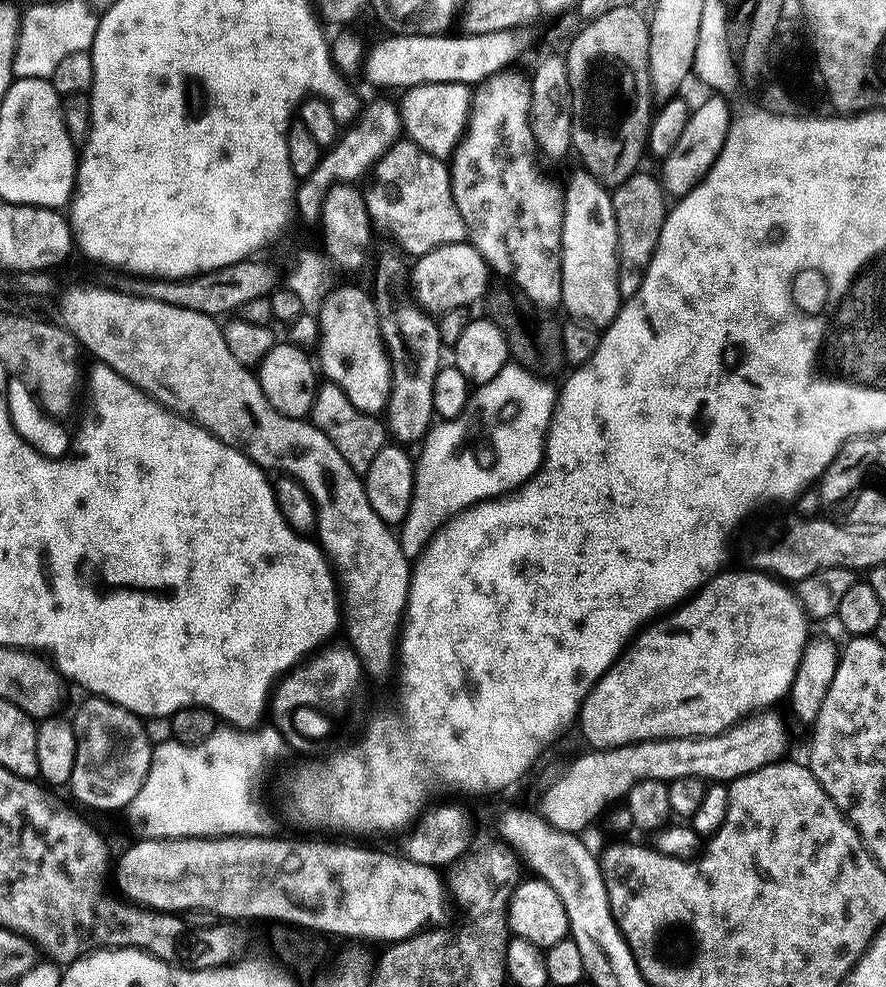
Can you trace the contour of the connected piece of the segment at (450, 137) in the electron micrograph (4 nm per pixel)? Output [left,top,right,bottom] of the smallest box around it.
[398,82,471,159]

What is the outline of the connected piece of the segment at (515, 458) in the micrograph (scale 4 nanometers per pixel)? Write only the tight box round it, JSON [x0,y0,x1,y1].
[409,362,557,525]

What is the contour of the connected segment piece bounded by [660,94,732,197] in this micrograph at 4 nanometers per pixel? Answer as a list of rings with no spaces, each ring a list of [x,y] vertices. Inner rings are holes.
[[[711,95],[710,99],[704,101],[696,110],[689,113],[686,128],[682,132],[681,138],[675,143],[674,149],[668,156],[663,157],[662,174],[660,181],[662,186],[677,197],[682,197],[688,192],[692,192],[694,186],[701,181],[710,166],[721,152],[725,144],[726,134],[732,121],[732,113],[725,97]]]

